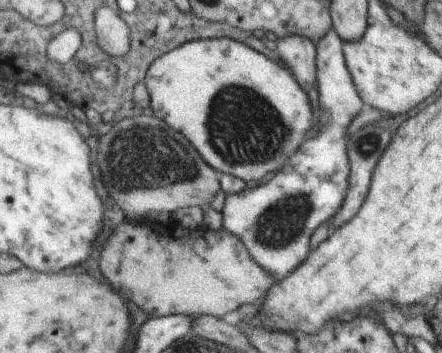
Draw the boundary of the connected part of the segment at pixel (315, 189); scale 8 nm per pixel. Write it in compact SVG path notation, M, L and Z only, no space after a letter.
M330 29L329 33L320 41L316 41L315 82L319 115L314 133L318 133L318 135L306 141L306 145L302 145L302 149L298 149L298 153L294 153L294 157L290 157L290 165L284 165L284 168L278 170L273 177L269 177L254 189L246 188L238 193L226 194L221 212L223 228L228 233L234 233L234 237L238 237L246 245L246 249L249 250L254 261L264 267L266 273L272 273L272 275L276 273L278 277L288 275L306 257L308 239L310 239L312 231L322 221L326 221L328 217L332 217L336 213L336 209L340 207L342 197L346 193L346 177L348 177L346 157L349 157L349 153L346 153L349 147L344 147L346 143L349 143L346 130L353 118L361 111L364 102L361 101L361 97L357 93L352 75L345 62L343 43L333 29Z

